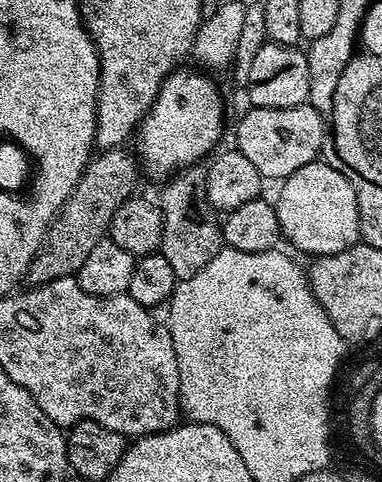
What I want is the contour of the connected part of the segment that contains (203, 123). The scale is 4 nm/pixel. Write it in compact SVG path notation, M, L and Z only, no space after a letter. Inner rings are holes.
M176 68L171 71L171 75L161 84L154 104L148 108L147 115L137 127L137 158L141 163L142 173L144 170L151 178L167 180L189 166L202 163L202 158L206 159L216 149L214 146L223 134L223 98L219 95L218 88L209 79L198 78L197 75L183 69Z

